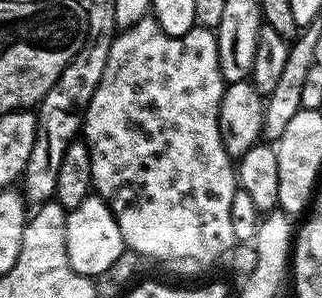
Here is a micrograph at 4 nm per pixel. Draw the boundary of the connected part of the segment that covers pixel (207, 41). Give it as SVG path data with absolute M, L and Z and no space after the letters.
M149 16L132 26L123 27L117 33L114 44L110 44L106 72L102 72L102 80L84 113L82 140L88 145L90 152L93 191L114 212L114 220L118 220L118 232L122 232L125 247L140 255L141 259L157 258L160 262L176 262L179 258L193 258L196 262L212 262L215 258L223 259L237 243L234 227L230 224L230 204L238 189L238 170L226 148L222 148L222 136L218 132L218 104L222 104L225 85L225 80L220 75L215 30L206 30L203 26L195 25L190 32L186 32L186 36L166 36L155 17Z

